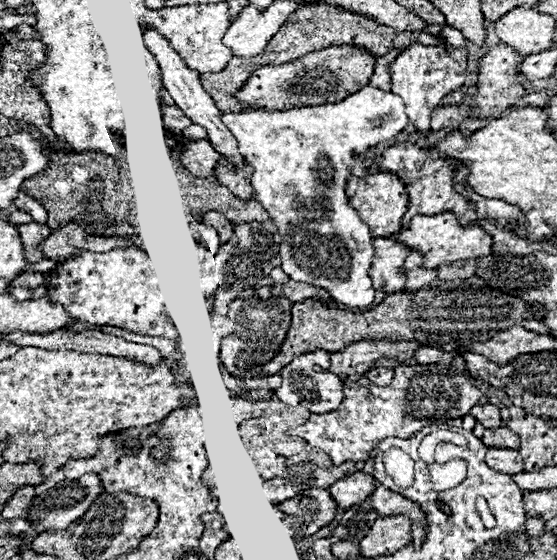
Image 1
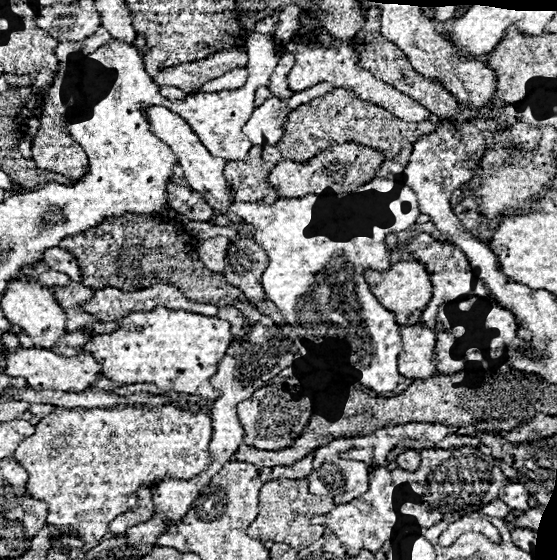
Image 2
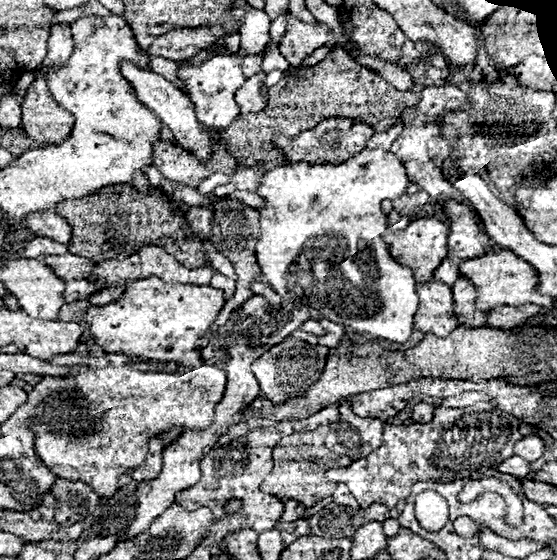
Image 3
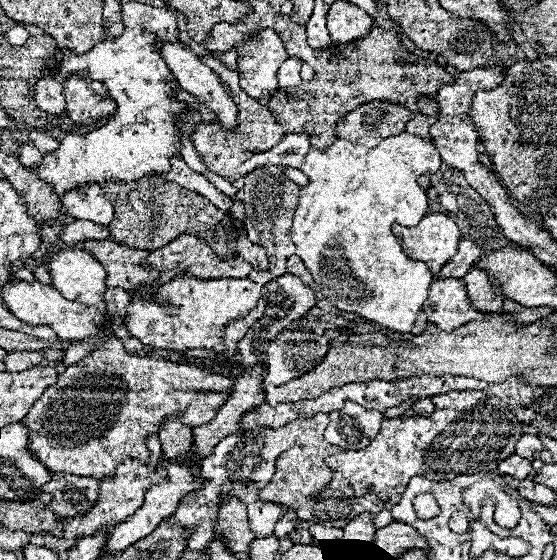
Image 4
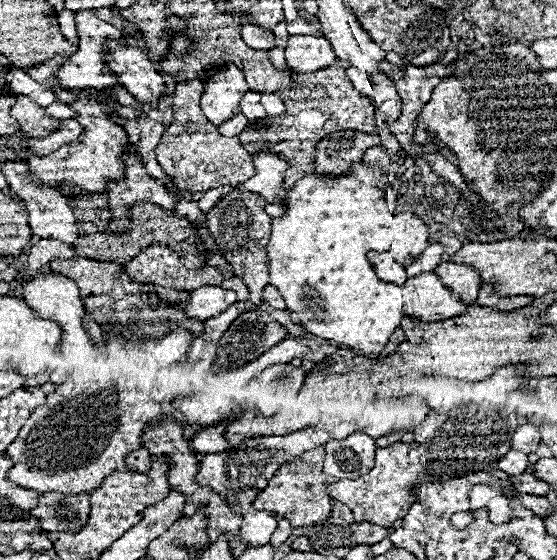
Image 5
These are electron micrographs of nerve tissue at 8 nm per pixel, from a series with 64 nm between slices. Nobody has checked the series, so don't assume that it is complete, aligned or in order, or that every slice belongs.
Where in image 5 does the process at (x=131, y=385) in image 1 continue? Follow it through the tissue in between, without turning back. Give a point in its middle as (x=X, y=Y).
(x=75, y=442)

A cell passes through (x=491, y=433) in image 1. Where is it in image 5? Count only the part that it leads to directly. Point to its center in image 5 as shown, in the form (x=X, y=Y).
(x=549, y=469)

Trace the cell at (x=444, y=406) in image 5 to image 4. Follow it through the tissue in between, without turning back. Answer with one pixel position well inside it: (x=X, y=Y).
(x=457, y=400)

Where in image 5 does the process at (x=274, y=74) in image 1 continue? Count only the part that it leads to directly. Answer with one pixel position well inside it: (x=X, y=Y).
(x=336, y=154)

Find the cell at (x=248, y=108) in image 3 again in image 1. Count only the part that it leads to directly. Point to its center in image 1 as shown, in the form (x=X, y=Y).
(x=256, y=26)

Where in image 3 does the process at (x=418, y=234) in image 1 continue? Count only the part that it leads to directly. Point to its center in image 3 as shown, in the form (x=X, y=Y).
(x=501, y=279)

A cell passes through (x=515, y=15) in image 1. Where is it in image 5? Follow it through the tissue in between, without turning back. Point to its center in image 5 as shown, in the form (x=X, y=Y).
(x=553, y=53)

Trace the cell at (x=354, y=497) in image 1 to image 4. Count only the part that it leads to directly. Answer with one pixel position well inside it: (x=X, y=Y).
(x=362, y=532)

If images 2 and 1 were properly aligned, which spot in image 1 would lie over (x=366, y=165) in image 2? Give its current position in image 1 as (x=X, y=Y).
(x=357, y=73)

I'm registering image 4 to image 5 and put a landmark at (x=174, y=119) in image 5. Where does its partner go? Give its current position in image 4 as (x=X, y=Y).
(x=214, y=107)

